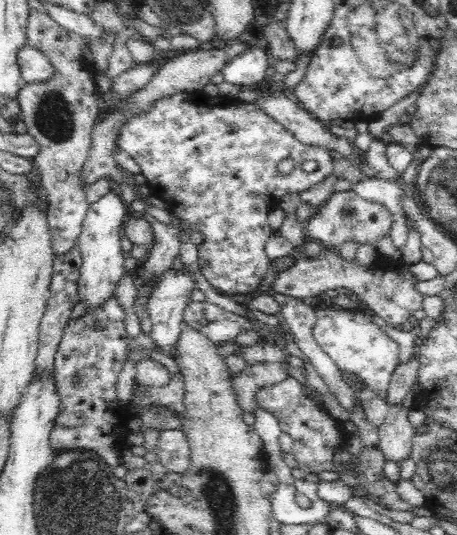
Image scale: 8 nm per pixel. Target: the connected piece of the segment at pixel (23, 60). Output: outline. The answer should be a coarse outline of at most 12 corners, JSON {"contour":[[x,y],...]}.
{"contour":[[28,44],[17,61],[26,83],[47,81],[55,73],[48,57]]}

